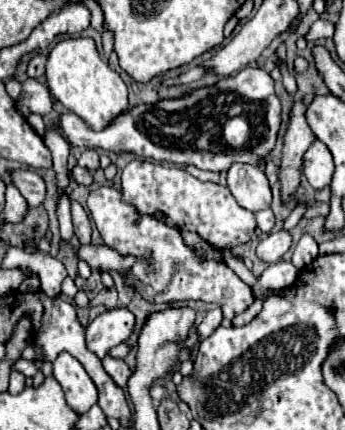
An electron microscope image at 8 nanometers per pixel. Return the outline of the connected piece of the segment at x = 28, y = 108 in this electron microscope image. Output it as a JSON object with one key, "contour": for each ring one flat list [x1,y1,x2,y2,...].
{"contour":[[27,78,23,82,23,98,19,98,17,108,23,116,37,112,37,114,49,114,53,110,53,100,49,94,49,88,35,78]]}

